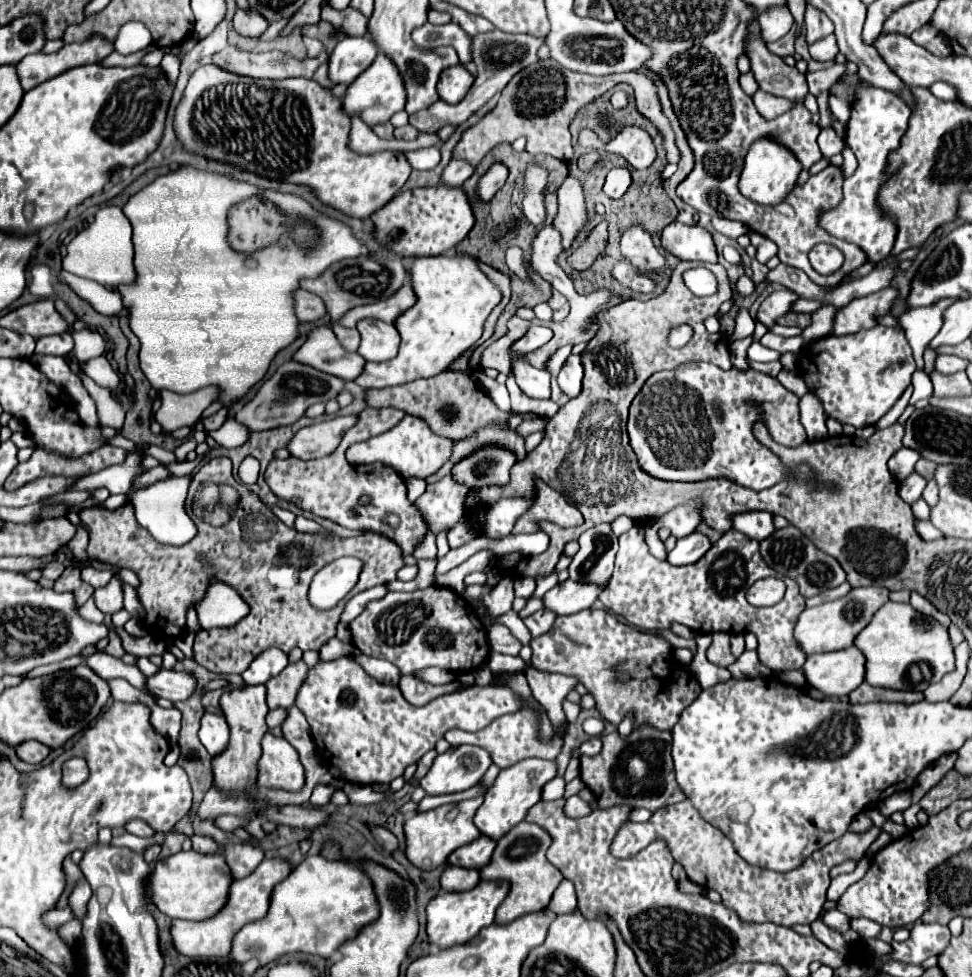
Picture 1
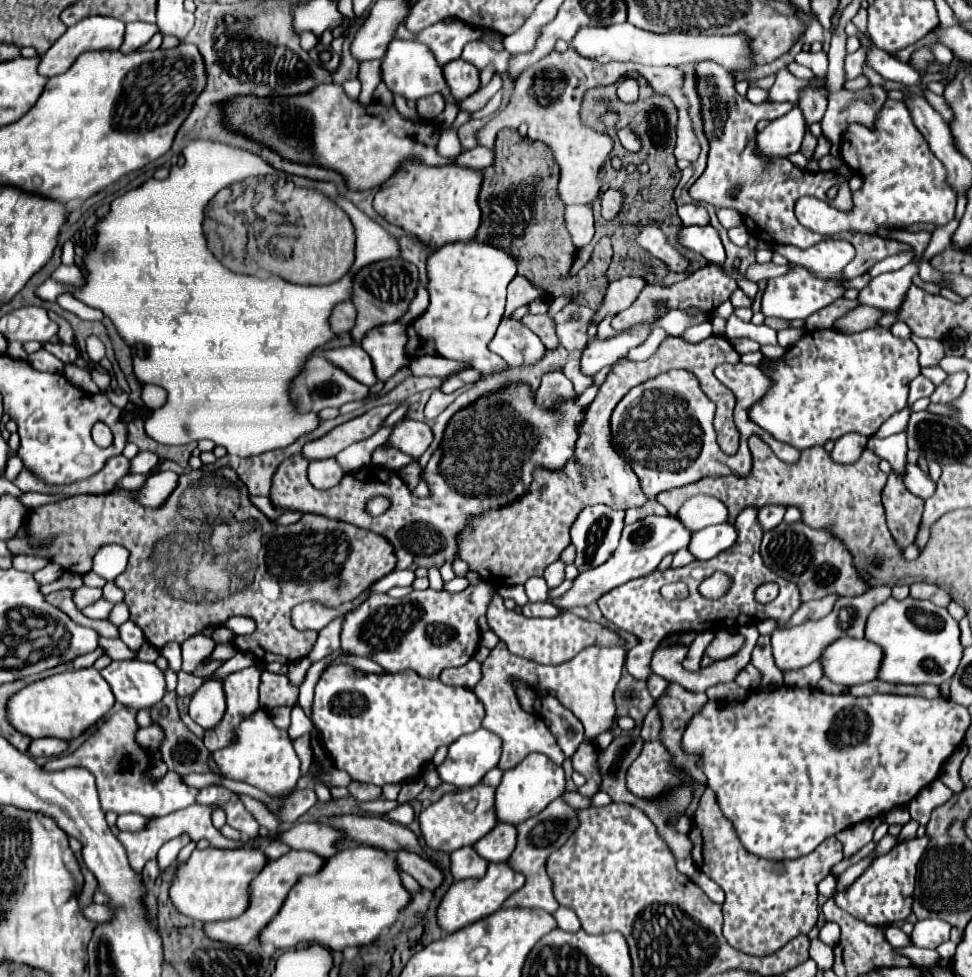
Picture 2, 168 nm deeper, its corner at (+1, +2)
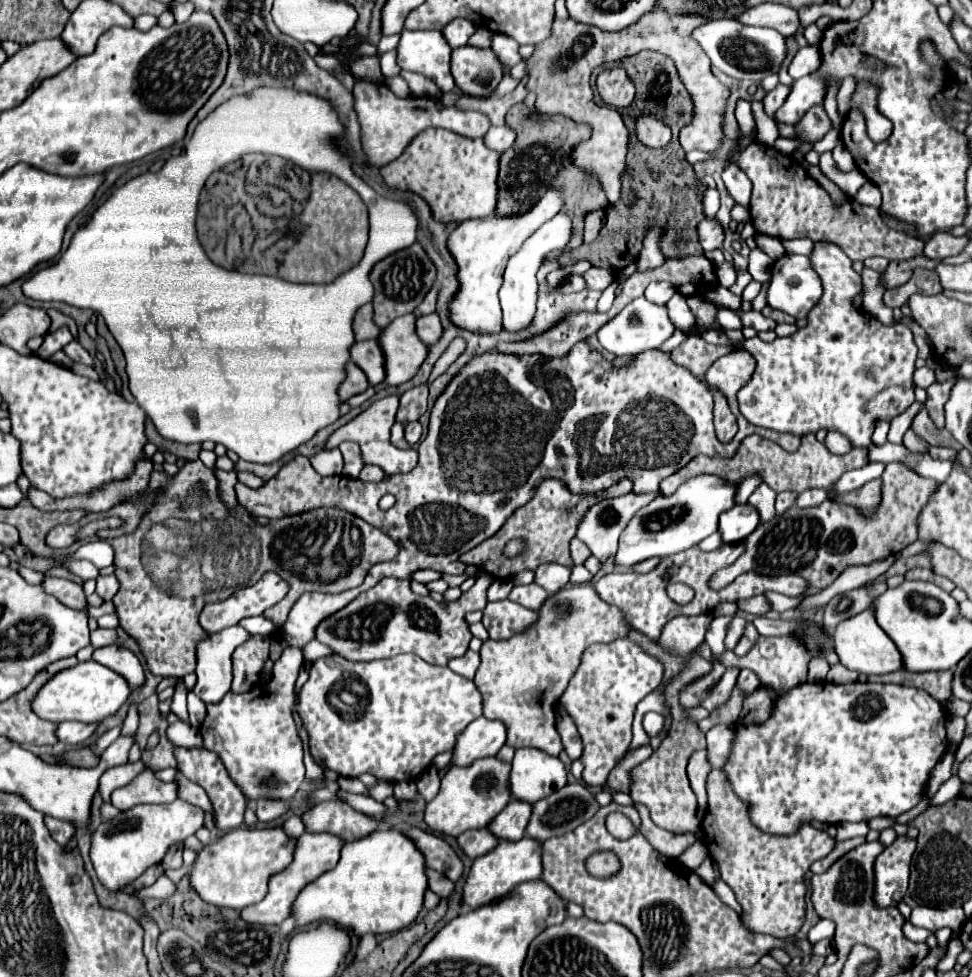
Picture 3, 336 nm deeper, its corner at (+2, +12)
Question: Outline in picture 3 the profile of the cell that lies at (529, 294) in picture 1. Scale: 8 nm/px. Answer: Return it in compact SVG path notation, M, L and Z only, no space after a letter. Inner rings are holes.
M522 102L514 104L508 110L506 122L510 128L516 130L518 138L514 146L508 148L500 158L500 178L498 178L500 190L498 190L498 210L496 212L500 216L526 212L528 208L532 208L532 204L536 204L540 196L544 196L548 188L560 188L564 194L564 200L568 202L564 206L564 212L568 212L574 222L574 232L572 232L568 250L580 246L586 214L592 210L606 210L610 204L602 190L602 184L592 174L578 168L572 160L572 152L576 144L588 140L592 134L592 128L584 124L576 124L560 114L540 116L536 112L530 112Z

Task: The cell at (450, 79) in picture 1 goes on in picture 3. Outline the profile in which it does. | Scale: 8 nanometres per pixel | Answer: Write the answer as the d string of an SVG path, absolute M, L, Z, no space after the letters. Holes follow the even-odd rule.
M460 46L452 52L456 88L468 96L490 96L504 76L504 66L492 48Z

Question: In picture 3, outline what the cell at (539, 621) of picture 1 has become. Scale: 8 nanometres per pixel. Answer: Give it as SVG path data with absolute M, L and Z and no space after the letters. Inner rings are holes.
M528 584L528 586L514 586L508 600L528 608L528 610L538 610L542 606L542 602L548 598L548 594L536 586L536 584Z

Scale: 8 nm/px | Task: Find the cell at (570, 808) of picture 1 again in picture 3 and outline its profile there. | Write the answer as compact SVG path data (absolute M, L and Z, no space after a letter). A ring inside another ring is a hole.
M628 638L612 644L592 644L584 650L582 662L560 696L560 704L574 720L584 744L584 782L602 786L616 762L628 752L636 704L650 694L664 678L664 664Z

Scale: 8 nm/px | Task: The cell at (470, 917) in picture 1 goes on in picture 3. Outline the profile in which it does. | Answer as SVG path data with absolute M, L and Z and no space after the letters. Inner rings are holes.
M524 836L518 842L502 840L492 852L474 860L474 866L470 868L464 886L464 904L470 908L480 908L484 904L490 904L492 900L506 896L514 886L528 880L536 880L540 876L542 876L542 842L532 840L528 836Z

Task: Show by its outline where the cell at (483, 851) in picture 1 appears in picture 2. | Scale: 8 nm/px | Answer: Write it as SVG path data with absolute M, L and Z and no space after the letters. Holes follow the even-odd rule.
M497 824L489 834L473 844L473 850L487 862L505 862L515 848L515 826Z

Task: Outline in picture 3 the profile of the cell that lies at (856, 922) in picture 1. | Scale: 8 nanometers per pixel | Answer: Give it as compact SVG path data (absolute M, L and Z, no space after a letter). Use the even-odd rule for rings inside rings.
M906 922L906 924L904 924L904 936L906 936L908 940L912 940L912 942L926 942L926 938L932 936L932 932L928 932L926 928L916 928L914 924Z

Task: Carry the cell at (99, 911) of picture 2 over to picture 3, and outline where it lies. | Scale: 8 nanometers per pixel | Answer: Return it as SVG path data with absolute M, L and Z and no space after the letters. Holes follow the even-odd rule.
M160 876L152 886L137 889L132 896L140 898L140 900L148 898L148 896L152 896L152 898L168 898L168 894L172 894L174 890L176 890L176 884L170 878Z

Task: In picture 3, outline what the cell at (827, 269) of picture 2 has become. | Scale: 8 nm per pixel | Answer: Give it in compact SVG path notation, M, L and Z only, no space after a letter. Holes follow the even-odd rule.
M816 244L810 256L812 268L822 278L824 294L820 302L808 314L808 324L786 338L776 338L774 342L762 342L758 336L742 340L734 344L726 334L708 330L702 338L710 344L728 344L740 350L746 350L756 360L756 370L748 384L744 384L738 392L738 404L742 416L762 428L772 428L778 432L792 432L798 436L806 436L816 430L840 430L854 448L870 446L870 436L878 420L890 422L898 414L902 414L908 406L914 404L914 362L916 362L916 344L912 338L912 330L904 324L886 326L876 320L872 314L854 306L852 288L862 288L860 274L854 272L852 260L838 248L836 244Z

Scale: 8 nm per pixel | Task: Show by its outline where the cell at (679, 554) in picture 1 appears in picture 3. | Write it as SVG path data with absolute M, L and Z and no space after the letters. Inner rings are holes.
M738 504L720 516L720 528L726 544L736 544L748 538L760 526L760 514L752 504Z

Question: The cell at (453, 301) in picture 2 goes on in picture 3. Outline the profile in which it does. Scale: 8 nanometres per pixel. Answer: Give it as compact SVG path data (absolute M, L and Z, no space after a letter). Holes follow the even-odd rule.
M548 190L528 212L512 216L488 216L484 220L464 220L456 230L450 232L448 250L458 264L460 292L450 302L450 318L456 326L470 332L500 332L502 328L502 310L498 302L498 290L502 286L502 274L510 256L518 252L528 236L534 234L544 222L554 218L564 206L560 190Z

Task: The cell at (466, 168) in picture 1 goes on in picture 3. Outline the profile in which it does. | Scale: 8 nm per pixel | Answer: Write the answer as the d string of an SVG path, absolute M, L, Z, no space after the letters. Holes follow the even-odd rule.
M506 124L504 126L492 126L488 130L488 134L484 136L484 142L488 148L492 150L498 150L498 152L504 152L508 150L516 140L516 132L512 132L512 128L508 128Z

